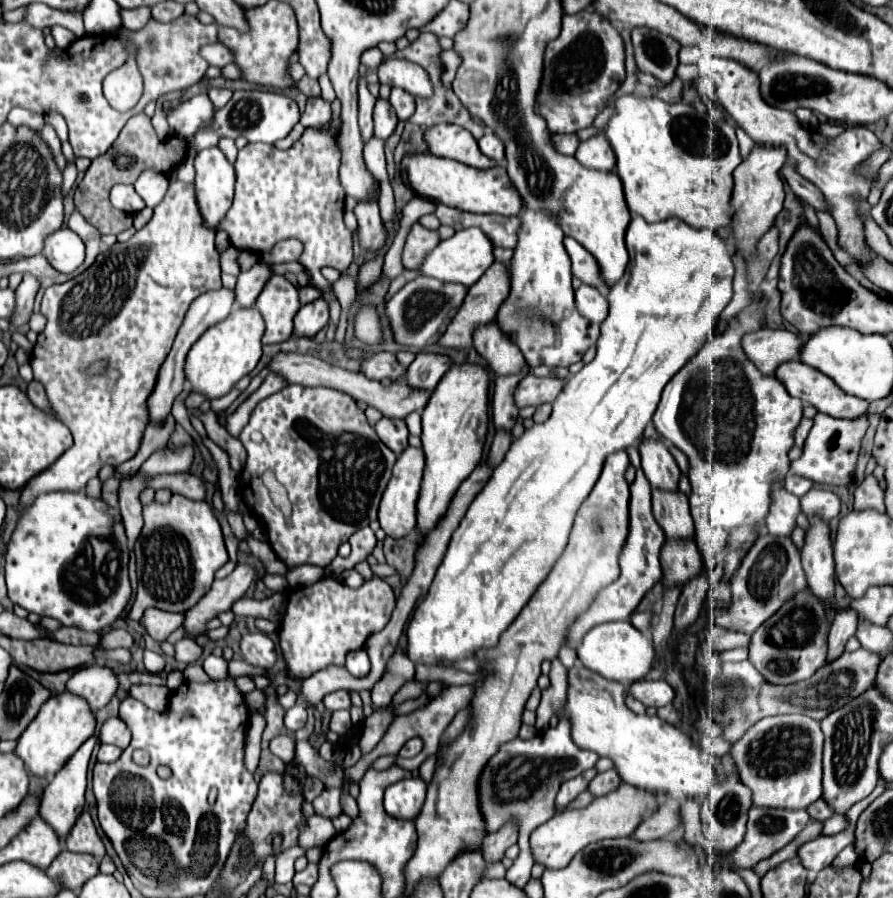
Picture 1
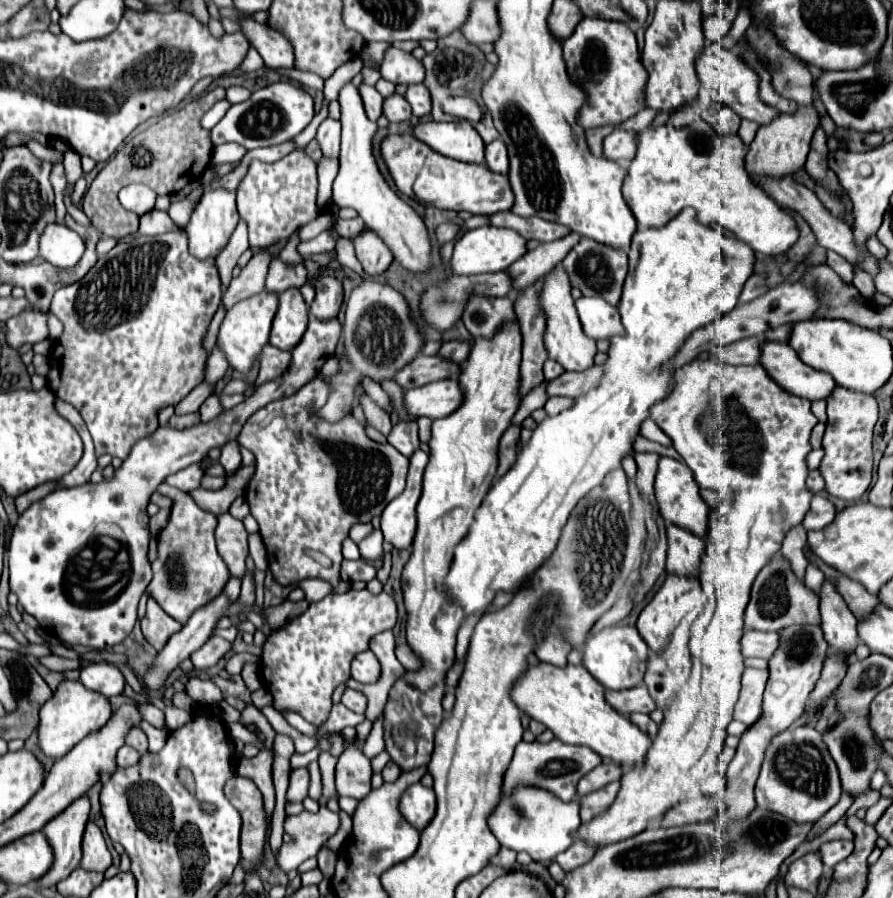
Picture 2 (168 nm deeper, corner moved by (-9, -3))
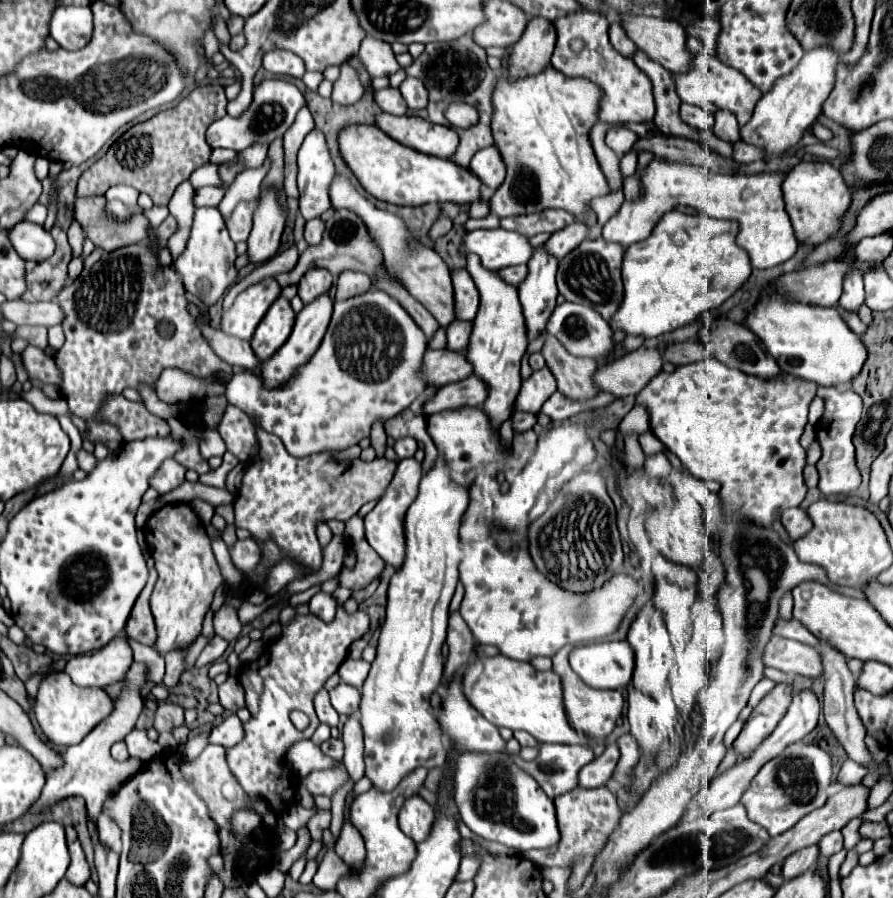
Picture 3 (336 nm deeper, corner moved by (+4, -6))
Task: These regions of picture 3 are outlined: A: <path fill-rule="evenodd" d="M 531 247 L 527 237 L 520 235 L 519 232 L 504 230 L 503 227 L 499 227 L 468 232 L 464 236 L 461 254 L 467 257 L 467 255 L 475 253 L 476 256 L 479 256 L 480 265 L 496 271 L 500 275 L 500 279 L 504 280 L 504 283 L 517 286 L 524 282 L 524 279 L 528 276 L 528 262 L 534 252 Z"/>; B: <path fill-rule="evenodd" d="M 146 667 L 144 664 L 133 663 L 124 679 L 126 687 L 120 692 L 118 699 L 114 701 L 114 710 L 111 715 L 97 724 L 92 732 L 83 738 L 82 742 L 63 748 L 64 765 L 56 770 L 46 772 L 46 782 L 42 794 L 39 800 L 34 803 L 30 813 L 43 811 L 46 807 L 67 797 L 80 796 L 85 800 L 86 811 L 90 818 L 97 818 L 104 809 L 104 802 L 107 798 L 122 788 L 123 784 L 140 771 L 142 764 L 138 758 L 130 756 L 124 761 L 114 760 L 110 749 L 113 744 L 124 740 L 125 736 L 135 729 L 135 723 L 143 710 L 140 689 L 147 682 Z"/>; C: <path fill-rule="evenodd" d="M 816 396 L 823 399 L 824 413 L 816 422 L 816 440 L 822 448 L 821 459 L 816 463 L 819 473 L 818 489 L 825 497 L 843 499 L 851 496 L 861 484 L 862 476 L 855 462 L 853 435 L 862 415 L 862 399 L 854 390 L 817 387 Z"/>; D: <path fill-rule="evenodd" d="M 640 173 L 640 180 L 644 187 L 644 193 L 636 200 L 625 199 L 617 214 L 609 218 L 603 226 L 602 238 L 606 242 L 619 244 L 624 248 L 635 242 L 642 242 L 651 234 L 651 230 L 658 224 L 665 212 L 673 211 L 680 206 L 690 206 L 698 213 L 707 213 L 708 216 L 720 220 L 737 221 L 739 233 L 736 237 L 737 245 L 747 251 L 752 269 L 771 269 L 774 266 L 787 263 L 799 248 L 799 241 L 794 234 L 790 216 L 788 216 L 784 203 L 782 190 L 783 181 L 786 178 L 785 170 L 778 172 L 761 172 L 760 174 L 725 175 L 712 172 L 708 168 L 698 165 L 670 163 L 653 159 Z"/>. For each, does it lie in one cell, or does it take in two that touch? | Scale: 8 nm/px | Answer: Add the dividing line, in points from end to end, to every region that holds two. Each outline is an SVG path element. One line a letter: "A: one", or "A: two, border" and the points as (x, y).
A: two, border (527, 264), (509, 265), (497, 272)
B: one
C: one
D: one

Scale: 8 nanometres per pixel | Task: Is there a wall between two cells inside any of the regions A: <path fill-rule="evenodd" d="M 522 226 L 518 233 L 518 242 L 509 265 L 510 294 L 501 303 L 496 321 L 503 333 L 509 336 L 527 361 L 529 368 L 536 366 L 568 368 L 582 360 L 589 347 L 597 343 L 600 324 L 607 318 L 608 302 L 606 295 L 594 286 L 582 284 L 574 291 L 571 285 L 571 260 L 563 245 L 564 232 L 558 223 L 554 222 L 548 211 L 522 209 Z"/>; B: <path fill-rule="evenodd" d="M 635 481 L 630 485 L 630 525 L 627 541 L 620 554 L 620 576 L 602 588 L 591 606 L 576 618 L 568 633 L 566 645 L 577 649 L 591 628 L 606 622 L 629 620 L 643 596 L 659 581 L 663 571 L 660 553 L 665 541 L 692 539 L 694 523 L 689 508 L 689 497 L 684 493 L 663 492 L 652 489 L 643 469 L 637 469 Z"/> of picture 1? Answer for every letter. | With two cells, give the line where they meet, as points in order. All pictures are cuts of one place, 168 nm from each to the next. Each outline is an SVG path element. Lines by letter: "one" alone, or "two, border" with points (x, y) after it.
A: two, border (574, 291), (575, 308), (587, 320), (599, 325)
B: two, border (652, 489), (652, 515), (662, 529), (666, 540)

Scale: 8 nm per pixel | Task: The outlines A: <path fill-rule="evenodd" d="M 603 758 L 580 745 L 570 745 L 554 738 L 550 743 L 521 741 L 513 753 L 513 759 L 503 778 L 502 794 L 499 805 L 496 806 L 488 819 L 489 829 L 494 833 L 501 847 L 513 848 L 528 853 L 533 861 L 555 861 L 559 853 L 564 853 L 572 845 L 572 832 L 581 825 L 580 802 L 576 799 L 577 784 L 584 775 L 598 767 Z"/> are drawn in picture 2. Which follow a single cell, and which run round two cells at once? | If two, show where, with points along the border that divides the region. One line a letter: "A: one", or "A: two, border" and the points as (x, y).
A: two, border (502, 794), (510, 795), (520, 785), (523, 785), (542, 788), (564, 801), (575, 799)

